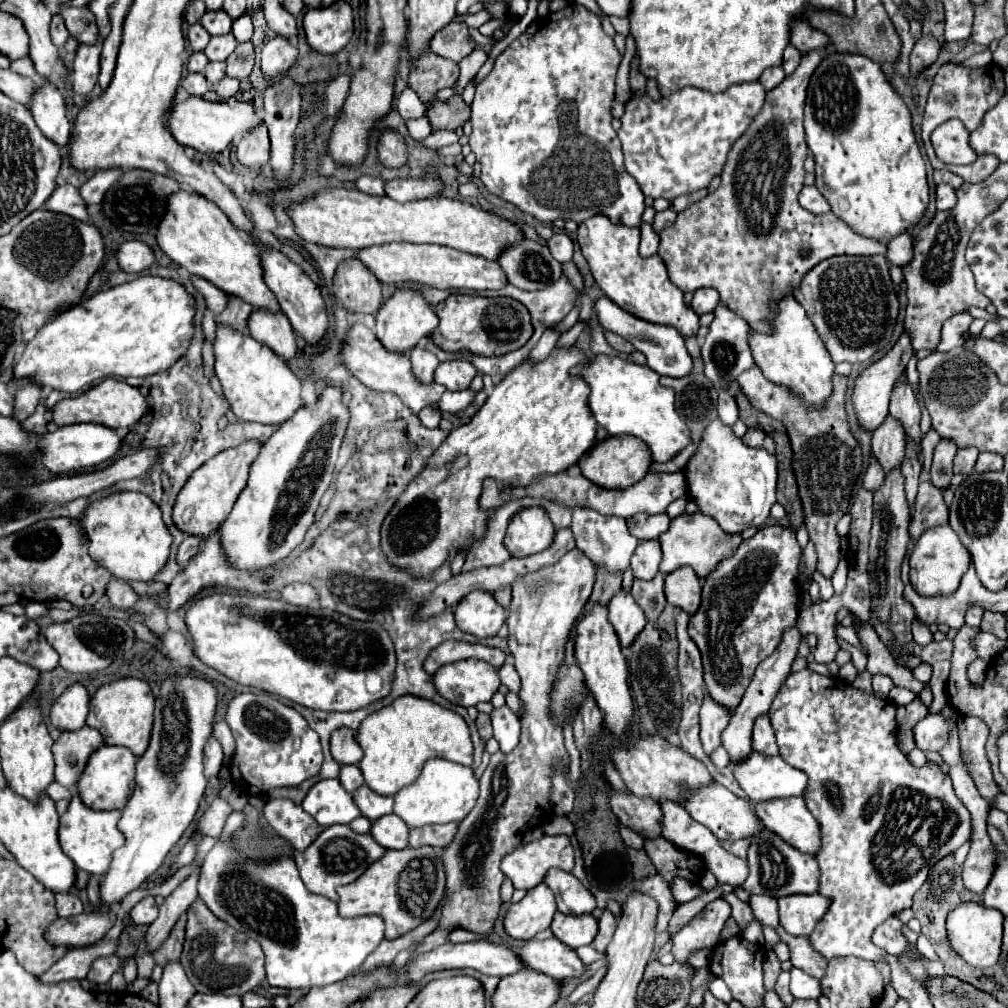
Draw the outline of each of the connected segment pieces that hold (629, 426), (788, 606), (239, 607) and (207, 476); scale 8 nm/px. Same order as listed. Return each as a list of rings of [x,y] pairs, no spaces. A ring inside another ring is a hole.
[[[598,354],[588,362],[588,366],[574,368],[574,376],[582,376],[590,386],[588,408],[598,426],[602,426],[610,436],[632,434],[642,438],[648,444],[654,462],[668,462],[690,444],[690,430],[674,408],[674,390],[662,386],[660,376],[648,366],[638,366],[618,356]]]
[[[766,524],[704,580],[702,604],[690,618],[688,632],[702,654],[708,694],[730,710],[740,704],[762,658],[770,656],[782,632],[796,624],[800,552],[792,528]]]
[[[226,592],[194,600],[186,610],[186,630],[194,656],[198,656],[206,666],[238,684],[288,698],[314,710],[358,710],[386,696],[392,688],[396,652],[390,636],[378,622],[358,622],[338,612],[326,614],[322,608],[300,608],[260,594]]]
[[[246,442],[238,448],[230,448],[226,452],[220,452],[218,456],[210,458],[190,480],[184,484],[182,492],[178,494],[178,500],[174,502],[174,524],[180,532],[188,536],[200,536],[206,538],[212,532],[216,532],[230,514],[238,494],[244,490],[248,480],[248,468],[252,460],[258,456],[260,444],[258,442]]]

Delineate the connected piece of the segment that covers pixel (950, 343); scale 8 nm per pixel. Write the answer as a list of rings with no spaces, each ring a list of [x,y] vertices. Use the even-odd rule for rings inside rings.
[[[958,314],[958,316],[952,316],[950,320],[946,320],[946,324],[942,326],[942,340],[935,351],[948,352],[956,346],[962,346],[968,340],[970,322],[972,322],[970,314]]]

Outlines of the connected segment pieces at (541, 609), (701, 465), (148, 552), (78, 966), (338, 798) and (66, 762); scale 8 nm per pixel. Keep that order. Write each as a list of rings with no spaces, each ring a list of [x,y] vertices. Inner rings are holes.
[[[570,550],[558,564],[526,572],[514,580],[508,616],[508,648],[522,680],[518,692],[522,702],[522,712],[518,714],[522,724],[520,744],[510,754],[492,754],[480,778],[480,798],[474,810],[460,822],[454,840],[442,852],[448,898],[438,928],[464,928],[482,934],[488,942],[506,946],[506,940],[494,930],[502,908],[500,884],[504,874],[500,862],[522,844],[522,834],[534,826],[536,816],[550,810],[556,768],[562,768],[564,774],[568,772],[570,758],[564,748],[562,726],[554,720],[550,708],[550,696],[556,674],[566,658],[570,634],[592,594],[594,576],[594,564],[580,550]]]
[[[718,418],[706,426],[694,456],[684,468],[688,496],[702,514],[712,516],[730,534],[738,534],[748,526],[760,528],[766,524],[770,508],[776,502],[776,476],[776,456],[764,448],[746,446]]]
[[[116,492],[92,502],[84,510],[78,524],[84,532],[84,540],[88,542],[90,558],[100,566],[108,568],[116,576],[110,580],[106,588],[110,604],[120,610],[130,610],[138,600],[138,594],[126,582],[130,580],[150,582],[154,574],[162,570],[170,554],[172,536],[168,534],[168,528],[162,522],[160,508],[148,496],[142,496],[138,492]]]
[[[106,940],[106,942],[98,942],[92,948],[70,948],[50,970],[46,970],[44,974],[38,976],[40,982],[46,984],[56,984],[56,982],[64,982],[64,980],[82,980],[86,978],[90,964],[100,958],[100,956],[110,956],[116,950],[116,942],[114,940]]]
[[[338,778],[316,782],[306,794],[302,808],[324,828],[332,824],[350,824],[362,814],[352,794],[342,788]]]
[[[88,726],[76,732],[64,732],[52,746],[54,762],[56,762],[54,778],[64,788],[74,792],[90,754],[98,750],[102,744],[104,744],[102,734],[98,734],[94,728]]]

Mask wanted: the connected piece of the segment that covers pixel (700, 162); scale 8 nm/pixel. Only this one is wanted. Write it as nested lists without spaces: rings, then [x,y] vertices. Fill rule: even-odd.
[[[760,82],[738,84],[718,94],[710,94],[698,88],[684,88],[682,92],[666,96],[664,100],[658,102],[654,102],[650,96],[630,98],[626,102],[622,128],[618,132],[622,140],[628,174],[638,182],[642,194],[650,198],[674,200],[676,196],[708,188],[712,178],[722,172],[732,144],[746,132],[754,116],[760,112],[764,98],[766,98],[766,90],[762,88]]]

